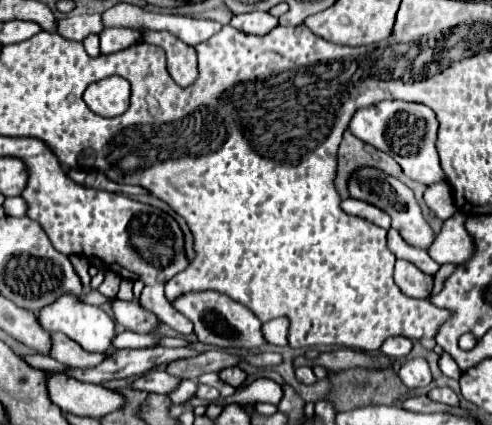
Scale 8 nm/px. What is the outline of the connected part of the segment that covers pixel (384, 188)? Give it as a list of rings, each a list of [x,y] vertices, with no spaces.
[[[363,166],[363,168],[357,168],[357,170],[351,174],[347,186],[349,186],[349,196],[351,196],[351,198],[355,198],[355,200],[365,200],[365,202],[369,202],[369,204],[373,204],[373,206],[379,206],[383,212],[387,212],[387,214],[391,216],[391,228],[395,228],[407,244],[417,246],[417,248],[429,248],[431,242],[435,240],[433,230],[431,230],[431,226],[427,224],[427,220],[423,218],[421,208],[419,208],[417,200],[413,198],[411,188],[407,188],[401,180],[391,178],[389,174],[381,172],[379,168]]]

